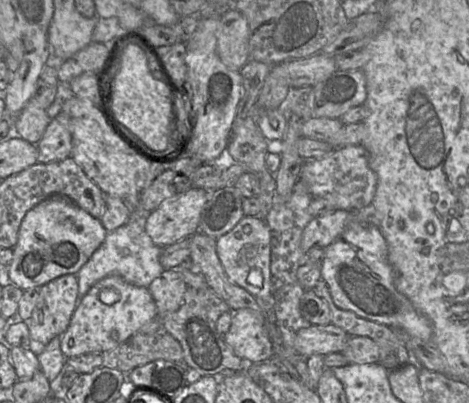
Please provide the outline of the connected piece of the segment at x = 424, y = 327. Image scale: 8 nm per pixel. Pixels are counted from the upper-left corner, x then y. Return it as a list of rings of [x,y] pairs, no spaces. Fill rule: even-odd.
[[[351,222],[340,237],[325,248],[321,278],[328,284],[338,308],[392,329],[401,329],[422,341],[432,342],[430,320],[396,289],[394,272],[388,260],[388,244],[376,223]]]

